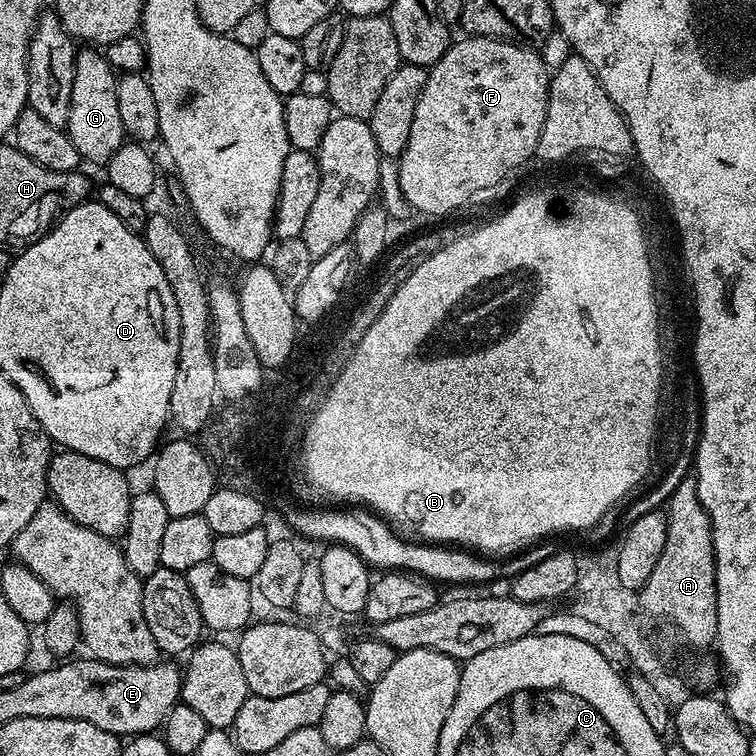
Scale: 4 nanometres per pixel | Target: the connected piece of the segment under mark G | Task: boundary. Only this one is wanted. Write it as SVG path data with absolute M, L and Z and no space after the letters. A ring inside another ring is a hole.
M84 46L77 51L66 131L70 142L74 142L81 161L107 165L108 159L125 143L122 117L118 115L117 79L117 70L108 64L107 57L95 47Z

